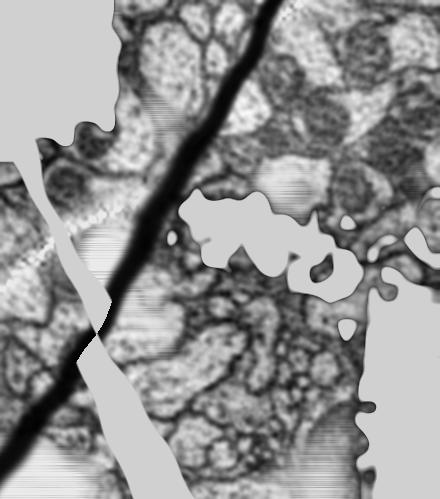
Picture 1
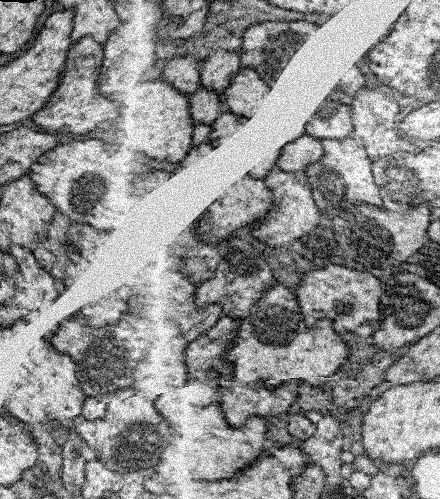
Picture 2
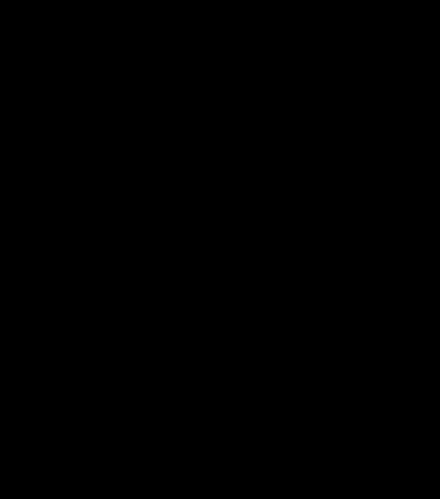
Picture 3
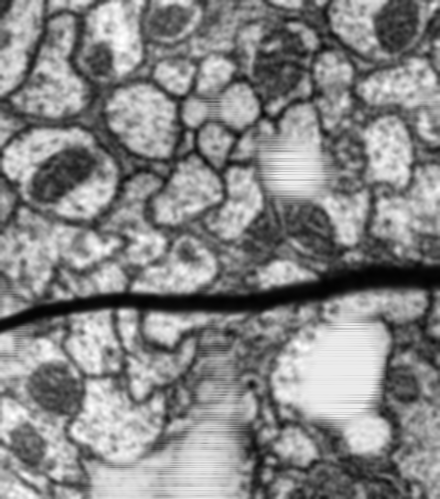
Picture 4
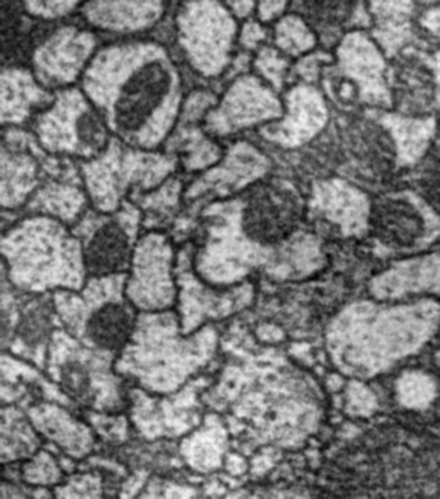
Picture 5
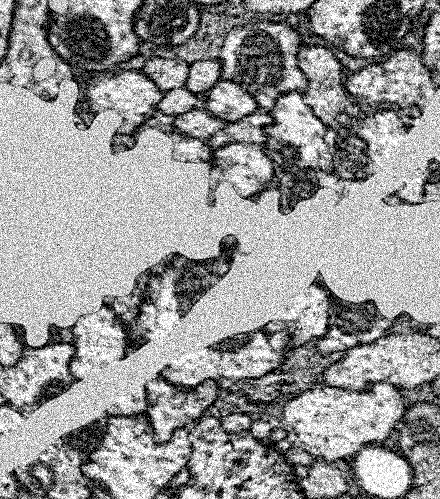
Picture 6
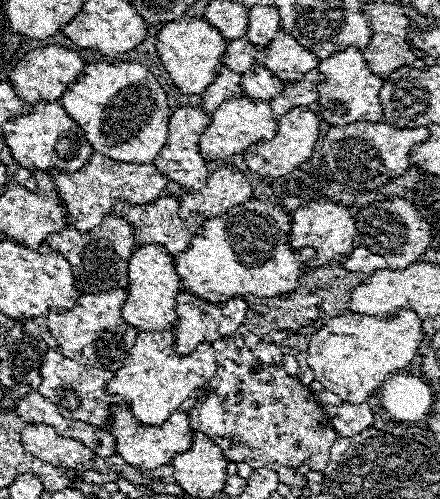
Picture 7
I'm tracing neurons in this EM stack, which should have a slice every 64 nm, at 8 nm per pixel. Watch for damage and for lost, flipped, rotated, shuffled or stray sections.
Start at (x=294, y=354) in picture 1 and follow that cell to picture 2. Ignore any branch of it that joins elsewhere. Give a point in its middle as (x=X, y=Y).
(x=359, y=481)

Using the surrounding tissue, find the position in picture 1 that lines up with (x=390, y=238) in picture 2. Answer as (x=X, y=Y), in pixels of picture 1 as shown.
(x=345, y=118)

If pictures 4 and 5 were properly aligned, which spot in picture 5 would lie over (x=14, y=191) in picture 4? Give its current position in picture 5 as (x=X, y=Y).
(x=104, y=118)

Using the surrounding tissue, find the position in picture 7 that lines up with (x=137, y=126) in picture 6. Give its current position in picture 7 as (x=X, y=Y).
(x=211, y=86)

